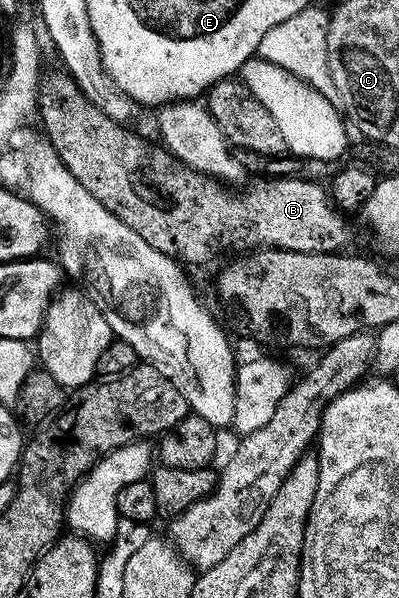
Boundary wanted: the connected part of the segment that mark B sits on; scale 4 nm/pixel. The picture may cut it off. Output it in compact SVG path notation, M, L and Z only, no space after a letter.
M67 72L47 74L46 80L42 85L42 92L38 98L38 115L44 119L44 129L48 132L51 148L60 154L60 160L64 162L64 166L70 171L70 175L74 179L78 179L78 183L82 183L82 187L94 199L98 199L98 203L102 203L110 210L112 216L118 218L122 223L126 223L126 227L130 227L134 231L138 231L138 235L142 235L142 239L146 239L146 243L150 243L150 247L154 247L158 251L162 251L168 257L175 257L177 261L188 265L204 265L207 261L212 261L220 253L220 244L225 241L226 244L232 245L256 245L255 247L267 247L270 249L289 249L290 251L302 251L303 253L338 253L345 248L344 244L352 237L352 229L348 226L348 221L343 212L337 209L332 203L329 190L325 188L321 182L310 181L302 177L281 177L279 179L269 180L266 185L252 185L245 193L231 193L231 188L225 187L214 177L206 177L203 173L194 171L186 165L179 163L173 164L173 169L168 169L168 161L170 159L167 152L152 153L152 149L139 137L136 133L131 133L128 127L121 122L114 120L110 115L106 115L96 105L92 105L88 101L84 92L76 85L76 80L68 76Z

